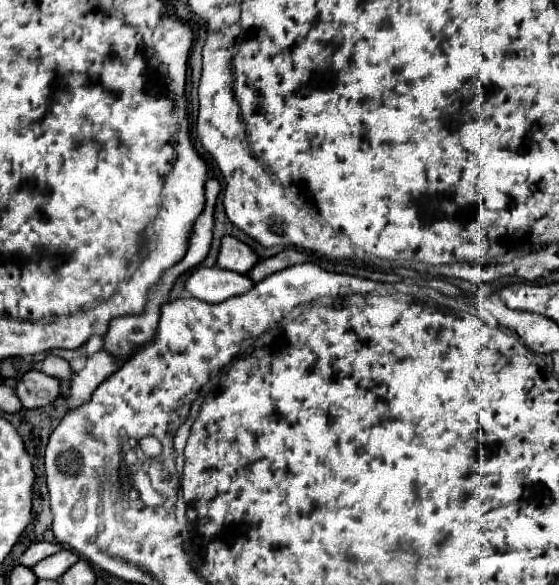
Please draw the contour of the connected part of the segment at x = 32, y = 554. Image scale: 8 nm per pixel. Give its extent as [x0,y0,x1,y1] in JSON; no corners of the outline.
[20,542,62,568]

